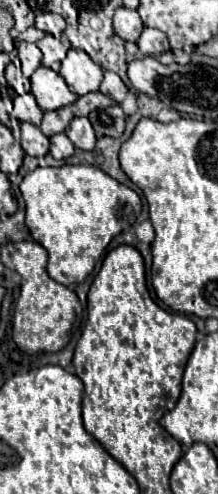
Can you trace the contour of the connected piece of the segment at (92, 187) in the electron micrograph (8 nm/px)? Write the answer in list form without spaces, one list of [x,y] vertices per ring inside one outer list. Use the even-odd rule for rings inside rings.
[[[65,164],[59,168],[35,168],[29,172],[21,182],[21,194],[27,204],[27,216],[25,224],[31,232],[31,236],[47,248],[49,262],[47,272],[53,280],[65,284],[65,286],[77,286],[81,284],[95,268],[95,262],[101,258],[109,242],[127,226],[131,226],[137,216],[141,214],[141,198],[135,190],[129,186],[117,182],[107,172],[103,172],[97,166],[91,164]]]

